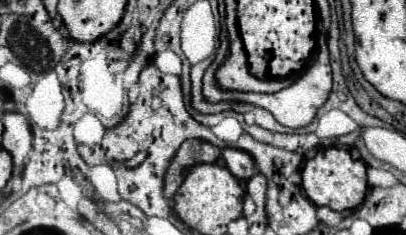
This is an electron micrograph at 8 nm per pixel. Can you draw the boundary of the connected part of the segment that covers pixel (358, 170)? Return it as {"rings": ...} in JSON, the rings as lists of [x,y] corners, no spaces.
{"rings":[[[325,147],[317,149],[315,157],[307,159],[303,169],[303,191],[305,195],[317,205],[317,207],[329,207],[333,211],[351,211],[357,209],[367,193],[367,177],[365,177],[365,163],[363,161],[353,161],[351,155],[345,149],[339,147]]]}

